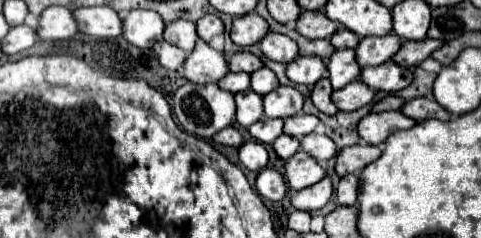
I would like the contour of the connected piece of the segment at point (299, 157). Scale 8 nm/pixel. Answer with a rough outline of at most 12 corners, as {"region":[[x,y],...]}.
{"region":[[300,150],[286,162],[284,176],[292,190],[320,182],[324,170]]}

